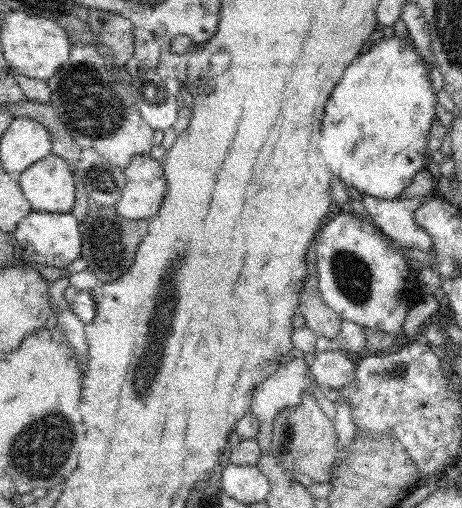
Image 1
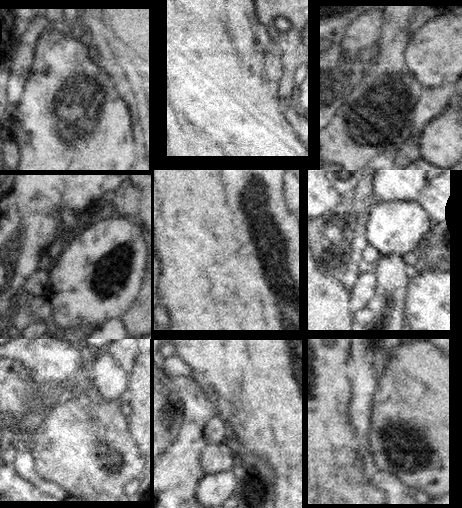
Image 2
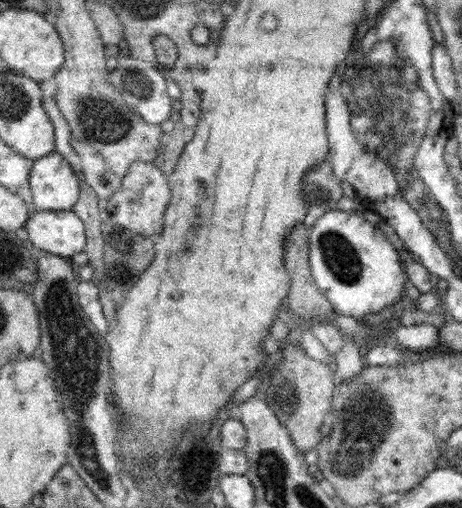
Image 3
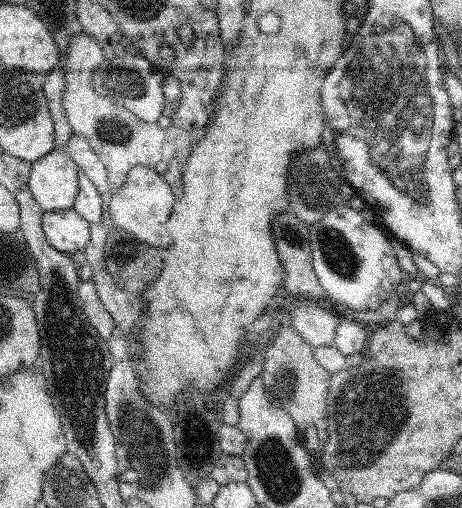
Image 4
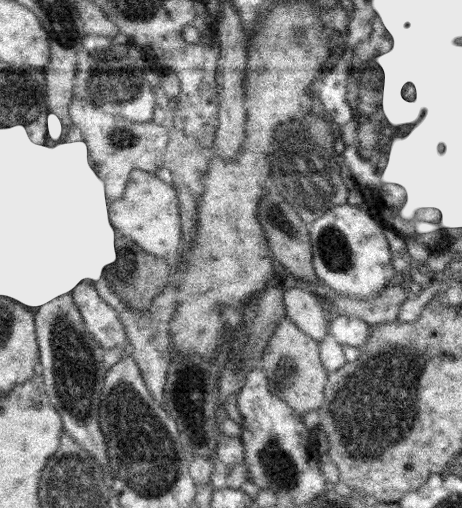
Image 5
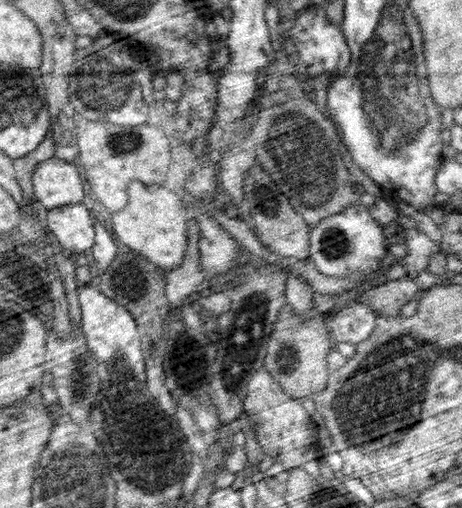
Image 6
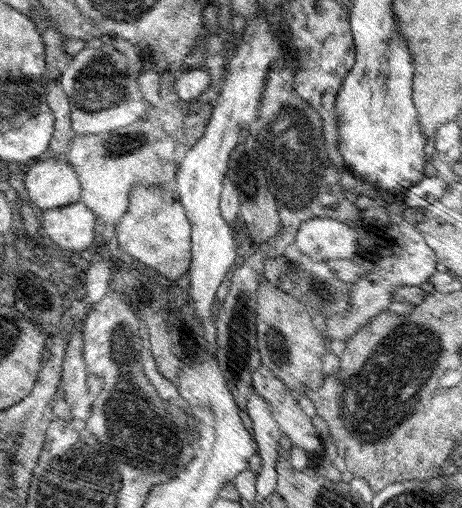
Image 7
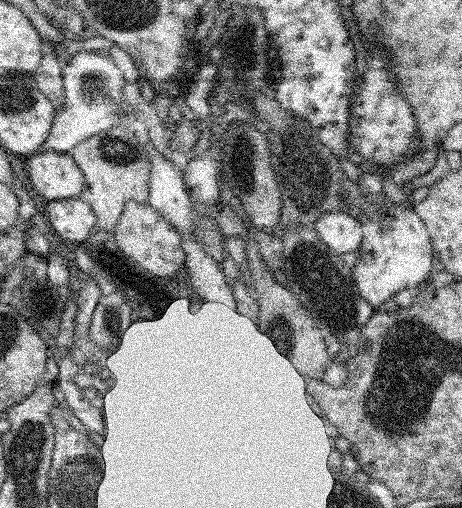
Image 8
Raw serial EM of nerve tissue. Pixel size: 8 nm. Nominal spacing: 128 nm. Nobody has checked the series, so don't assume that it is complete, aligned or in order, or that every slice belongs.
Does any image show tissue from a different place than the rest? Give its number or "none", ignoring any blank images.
none

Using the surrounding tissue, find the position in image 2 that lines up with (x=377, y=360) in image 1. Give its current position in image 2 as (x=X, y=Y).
(x=80, y=352)

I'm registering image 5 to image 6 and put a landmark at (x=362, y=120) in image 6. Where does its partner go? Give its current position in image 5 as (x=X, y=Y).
(x=362, y=118)

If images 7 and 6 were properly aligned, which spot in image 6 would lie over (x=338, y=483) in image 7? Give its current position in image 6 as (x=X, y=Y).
(x=335, y=473)

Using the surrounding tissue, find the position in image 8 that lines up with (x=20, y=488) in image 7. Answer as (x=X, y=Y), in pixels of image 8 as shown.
(x=32, y=484)

